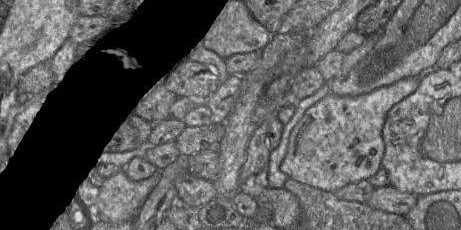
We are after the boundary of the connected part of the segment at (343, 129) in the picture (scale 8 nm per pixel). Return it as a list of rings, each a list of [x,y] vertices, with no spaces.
[[[411,76],[359,96],[328,94],[309,107],[290,132],[281,171],[298,182],[329,192],[368,180],[382,167],[385,152],[382,128],[387,112],[413,93],[419,82],[419,76]]]

